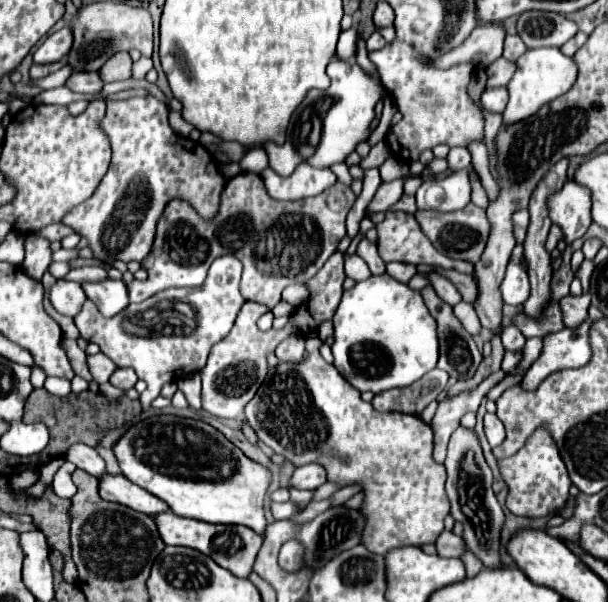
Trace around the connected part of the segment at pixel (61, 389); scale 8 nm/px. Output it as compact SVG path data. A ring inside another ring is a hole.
M46 377L44 389L56 397L66 397L70 393L70 381L60 379L60 377Z

